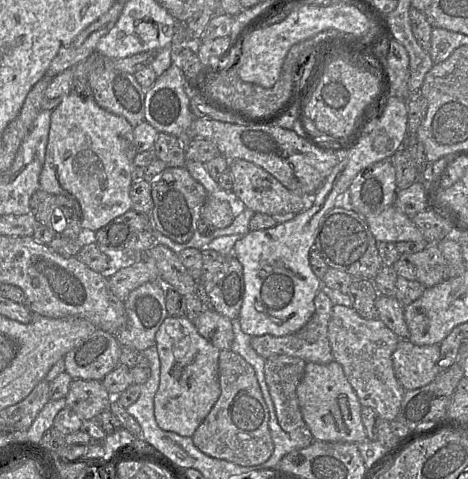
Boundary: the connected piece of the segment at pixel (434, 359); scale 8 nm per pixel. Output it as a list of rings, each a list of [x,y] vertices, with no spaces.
[[[400,339],[392,354],[395,376],[406,391],[424,387],[440,373],[439,358],[439,344],[418,346]]]

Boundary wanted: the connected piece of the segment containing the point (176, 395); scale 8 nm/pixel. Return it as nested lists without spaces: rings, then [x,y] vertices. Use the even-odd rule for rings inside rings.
[[[167,316],[155,336],[160,360],[160,383],[154,397],[154,416],[164,431],[192,437],[220,396],[220,350],[203,338],[186,317]]]

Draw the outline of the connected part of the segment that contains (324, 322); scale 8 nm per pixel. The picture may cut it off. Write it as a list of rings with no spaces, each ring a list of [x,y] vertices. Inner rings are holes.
[[[318,291],[314,298],[315,312],[310,320],[297,332],[287,336],[263,335],[251,338],[251,346],[265,360],[271,356],[287,355],[297,357],[306,363],[326,364],[334,360],[328,339],[328,324],[334,306],[331,299]]]

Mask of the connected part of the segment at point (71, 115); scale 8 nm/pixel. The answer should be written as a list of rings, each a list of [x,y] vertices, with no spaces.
[[[72,91],[51,113],[45,160],[40,173],[40,189],[71,199],[78,215],[81,230],[88,234],[95,233],[132,209],[129,193],[132,185],[133,160],[127,155],[132,141],[133,127],[124,117],[102,109],[94,97],[82,97]]]

